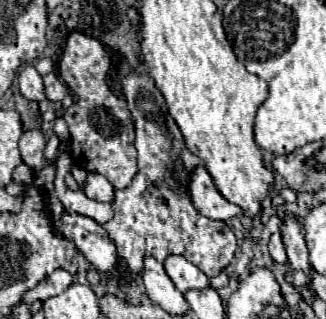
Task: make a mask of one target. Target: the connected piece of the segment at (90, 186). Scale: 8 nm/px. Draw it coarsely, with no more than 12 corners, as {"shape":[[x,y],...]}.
{"shape":[[89,173],[83,191],[111,203],[115,189],[103,175]]}

